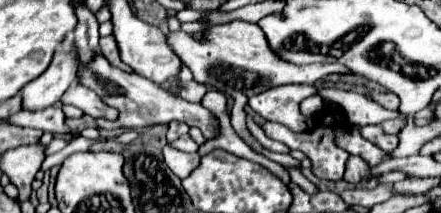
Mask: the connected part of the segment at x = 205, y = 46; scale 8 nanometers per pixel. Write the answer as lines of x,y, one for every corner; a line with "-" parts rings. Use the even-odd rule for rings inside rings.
240,19
222,23
222,25
208,25
202,31
200,39
196,39
190,33
184,33
184,31
170,31
166,35
166,41
168,41
170,49
176,51
180,61
186,67
190,67
194,81
214,87
234,99
236,113
244,113
242,109
248,103
248,99
270,87
286,85
286,83
310,83
312,85
330,73
348,73
348,69
344,69
344,65
336,65
336,63
330,63
330,65
314,63
314,65
298,67
298,65
280,61
270,51
262,29
256,23
248,23
248,21
240,21

